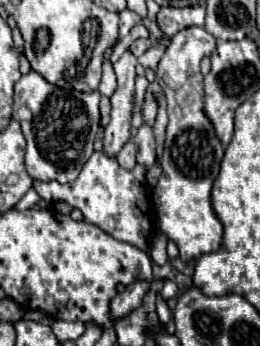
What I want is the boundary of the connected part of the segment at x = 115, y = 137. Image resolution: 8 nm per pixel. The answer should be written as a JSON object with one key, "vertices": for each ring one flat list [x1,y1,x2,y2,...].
{"vertices":[[126,52,118,62,114,62,118,88,110,96,112,112,110,112,110,122,104,130,104,152,108,156,116,156,120,148,132,138,130,128,132,128,132,110,136,102,134,68,136,68,136,58,132,52]]}

